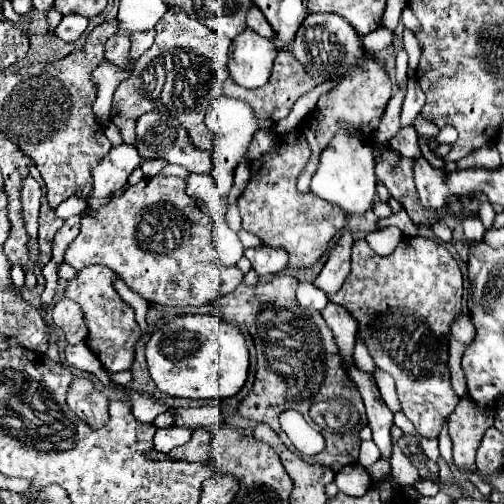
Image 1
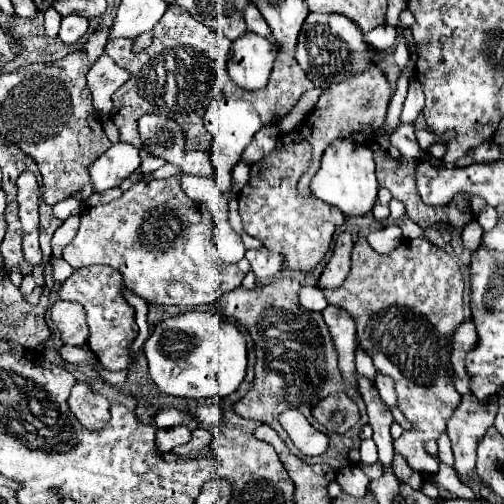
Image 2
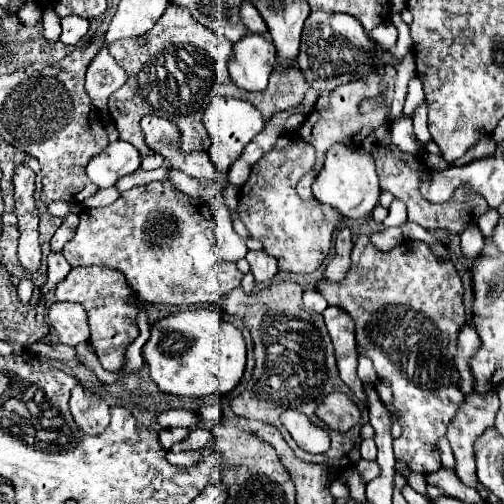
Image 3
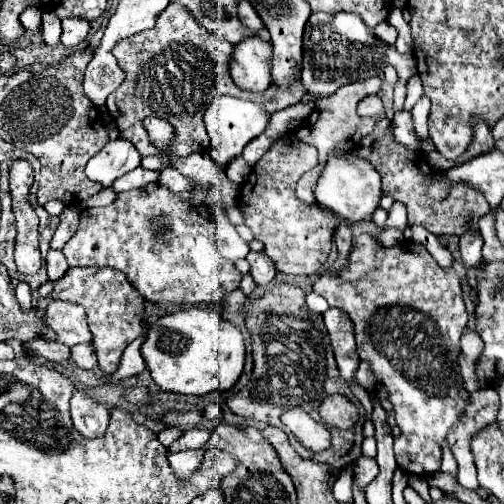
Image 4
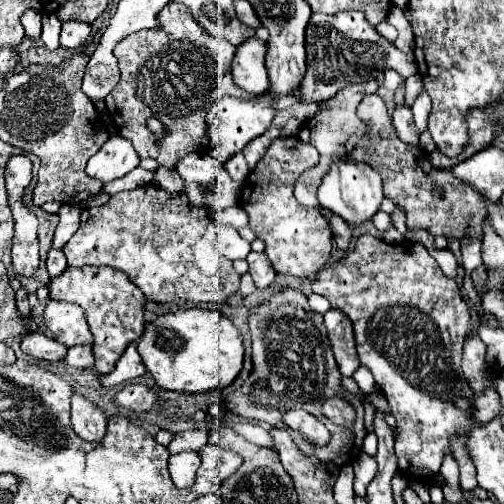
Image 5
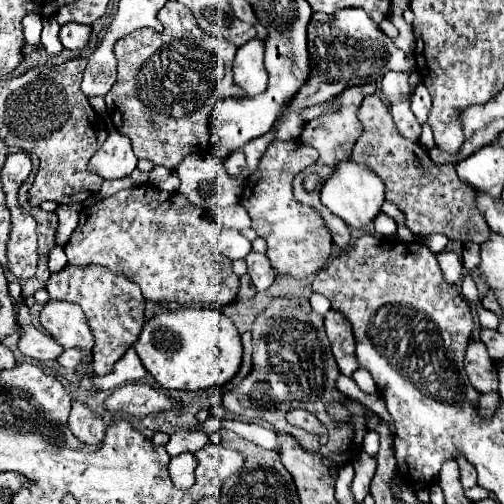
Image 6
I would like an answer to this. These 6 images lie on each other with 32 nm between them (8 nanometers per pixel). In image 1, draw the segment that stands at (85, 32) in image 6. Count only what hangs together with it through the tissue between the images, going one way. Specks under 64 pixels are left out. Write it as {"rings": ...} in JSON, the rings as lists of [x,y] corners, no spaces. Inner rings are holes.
{"rings":[[[68,14],[68,16],[62,16],[62,20],[56,26],[54,34],[60,36],[64,42],[74,42],[74,40],[80,38],[80,34],[86,30],[86,26],[88,26],[88,18]]]}

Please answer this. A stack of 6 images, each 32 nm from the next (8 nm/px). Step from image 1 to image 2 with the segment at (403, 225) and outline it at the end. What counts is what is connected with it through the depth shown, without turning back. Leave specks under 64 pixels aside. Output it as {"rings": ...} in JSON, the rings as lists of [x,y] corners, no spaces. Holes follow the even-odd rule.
{"rings":[[[404,215],[397,222],[397,225],[401,228],[404,238],[425,238],[423,229],[416,223],[412,222],[407,215]]]}

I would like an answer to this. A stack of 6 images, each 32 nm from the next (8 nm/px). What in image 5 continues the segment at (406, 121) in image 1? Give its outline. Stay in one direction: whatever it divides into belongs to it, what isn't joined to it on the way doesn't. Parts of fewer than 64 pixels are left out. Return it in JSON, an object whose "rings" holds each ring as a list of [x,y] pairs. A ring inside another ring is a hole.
{"rings":[[[416,73],[406,79],[405,104],[408,107],[411,107],[411,105],[414,103],[422,88],[423,82],[420,74]]]}

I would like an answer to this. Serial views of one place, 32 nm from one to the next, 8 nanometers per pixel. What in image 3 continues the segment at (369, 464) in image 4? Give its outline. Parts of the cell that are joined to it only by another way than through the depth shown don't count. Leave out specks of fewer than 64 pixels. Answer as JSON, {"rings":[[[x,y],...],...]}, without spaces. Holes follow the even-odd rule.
{"rings":[[[360,460],[356,464],[356,468],[362,472],[362,476],[366,478],[366,482],[370,482],[372,478],[376,478],[380,474],[380,466],[376,462],[368,462],[368,460]]]}

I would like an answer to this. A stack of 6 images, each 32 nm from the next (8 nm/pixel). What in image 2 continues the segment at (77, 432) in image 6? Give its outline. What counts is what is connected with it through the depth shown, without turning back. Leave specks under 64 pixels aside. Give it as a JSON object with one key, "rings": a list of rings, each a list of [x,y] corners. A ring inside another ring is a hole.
{"rings":[[[78,380],[68,396],[68,406],[74,412],[74,416],[88,428],[88,430],[100,430],[110,420],[110,402],[96,392],[88,382]]]}

